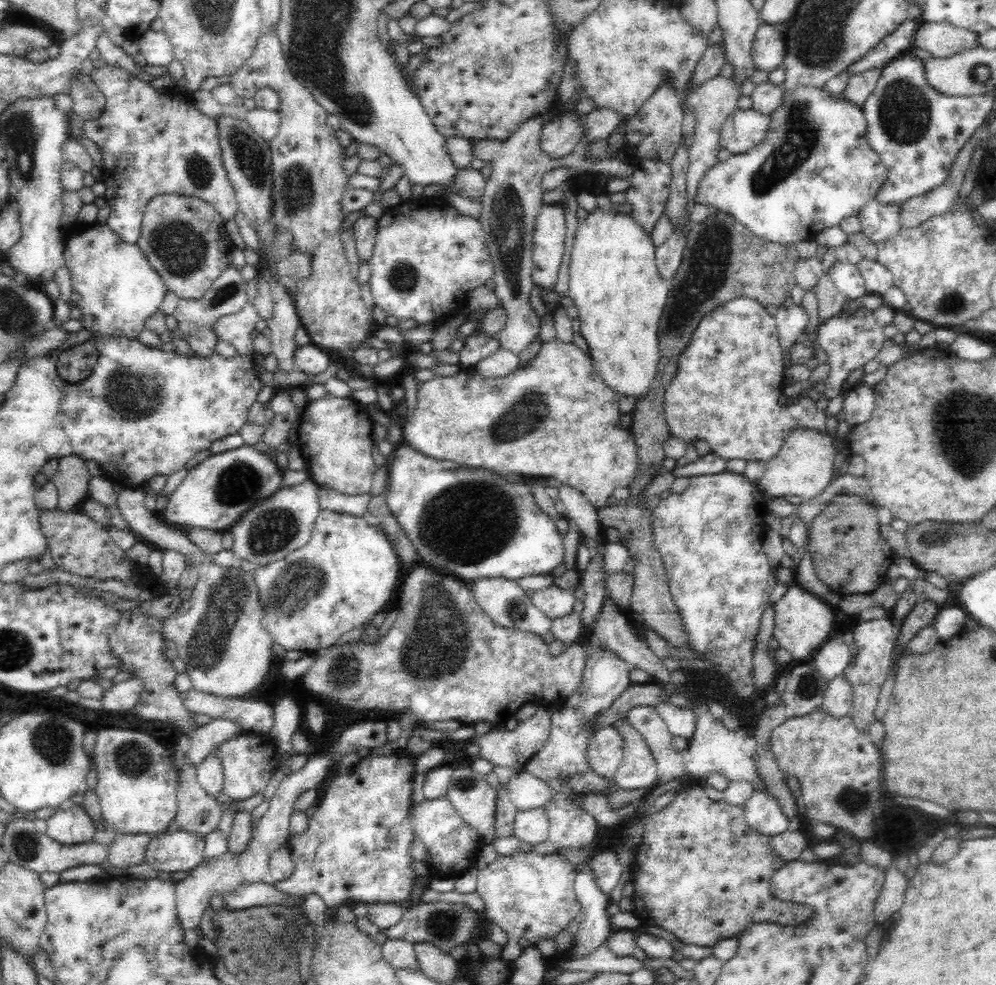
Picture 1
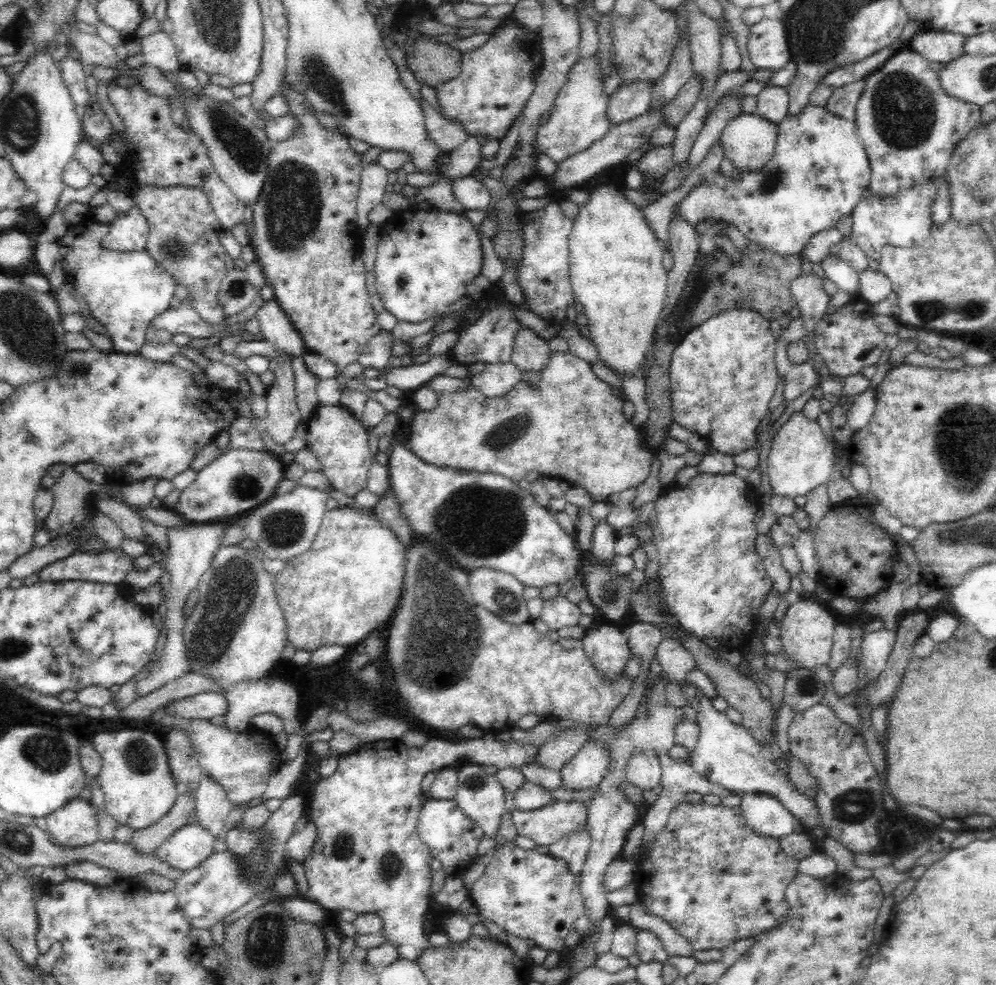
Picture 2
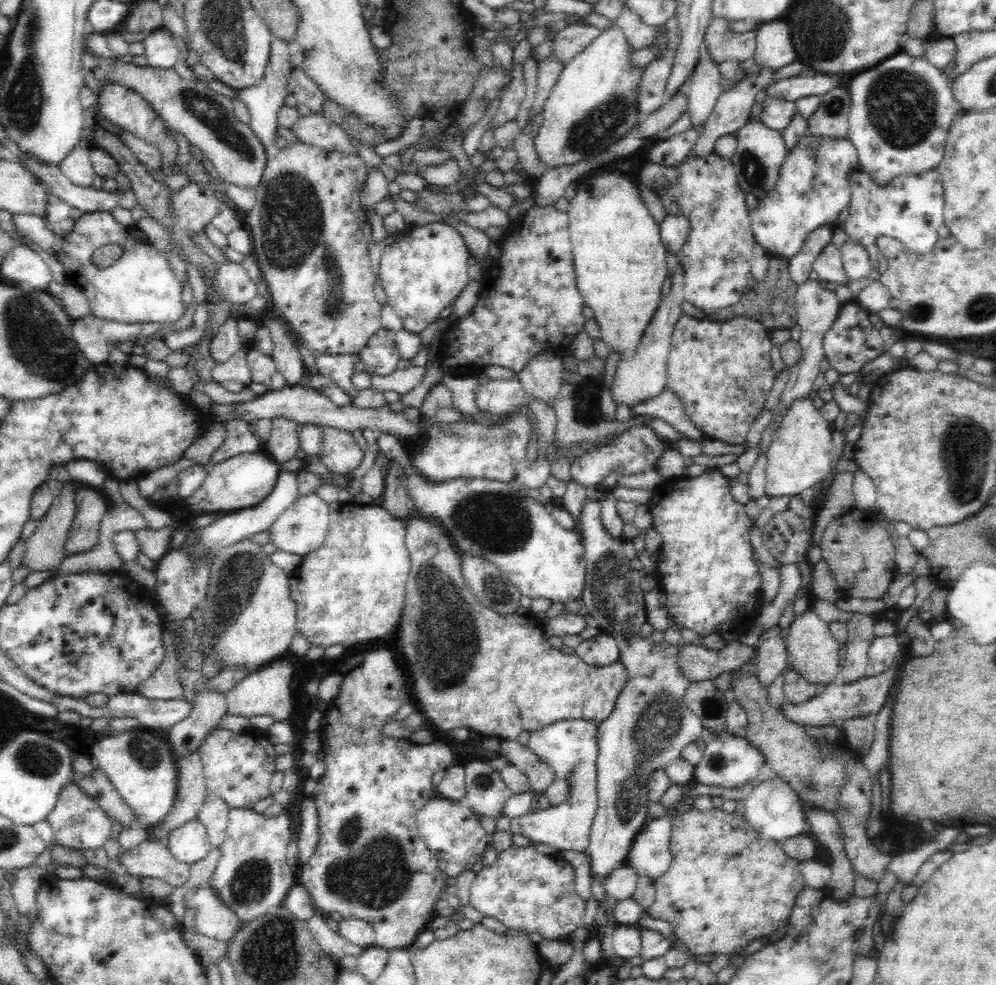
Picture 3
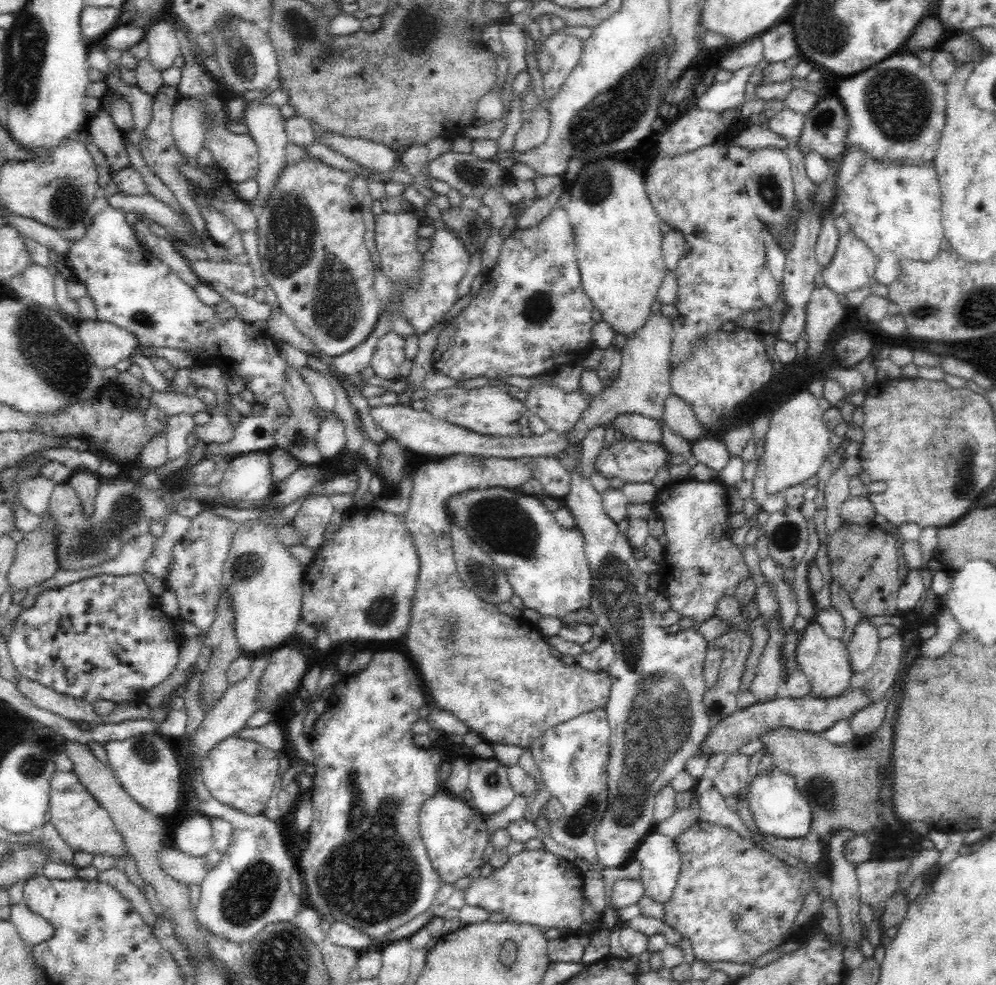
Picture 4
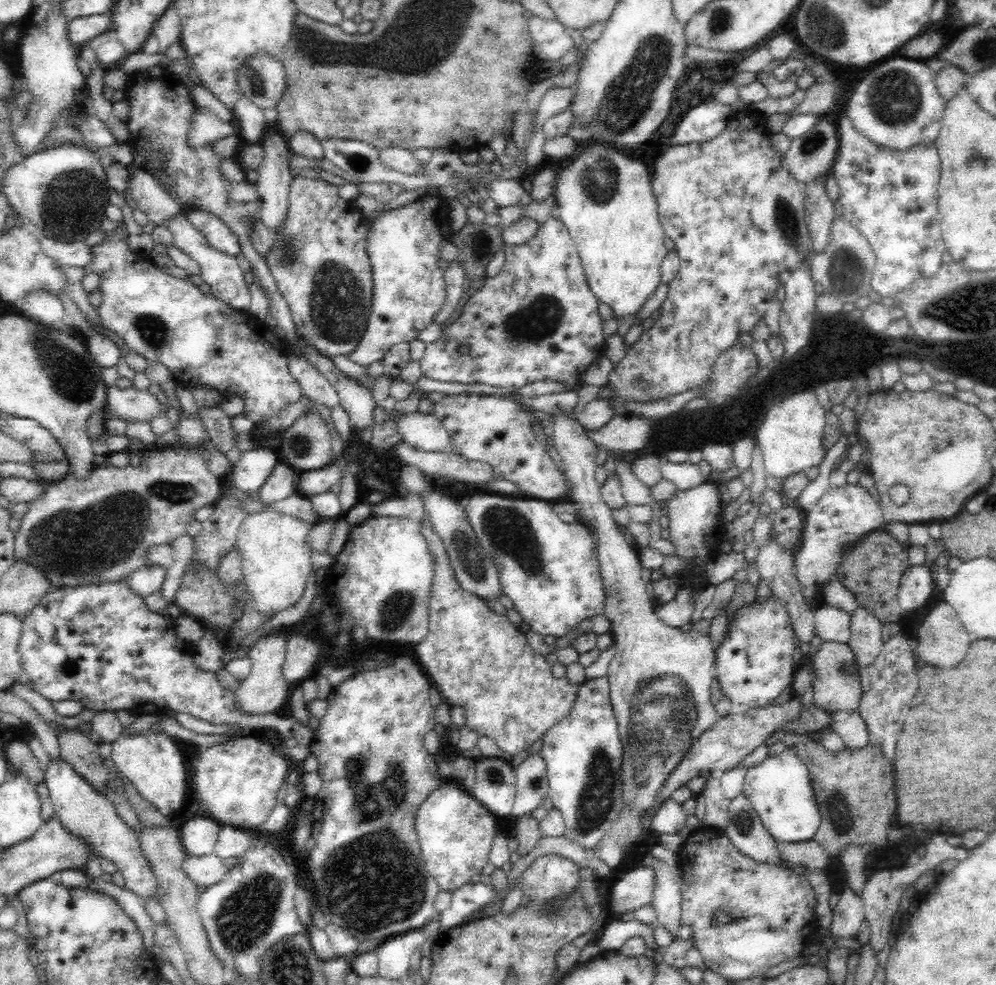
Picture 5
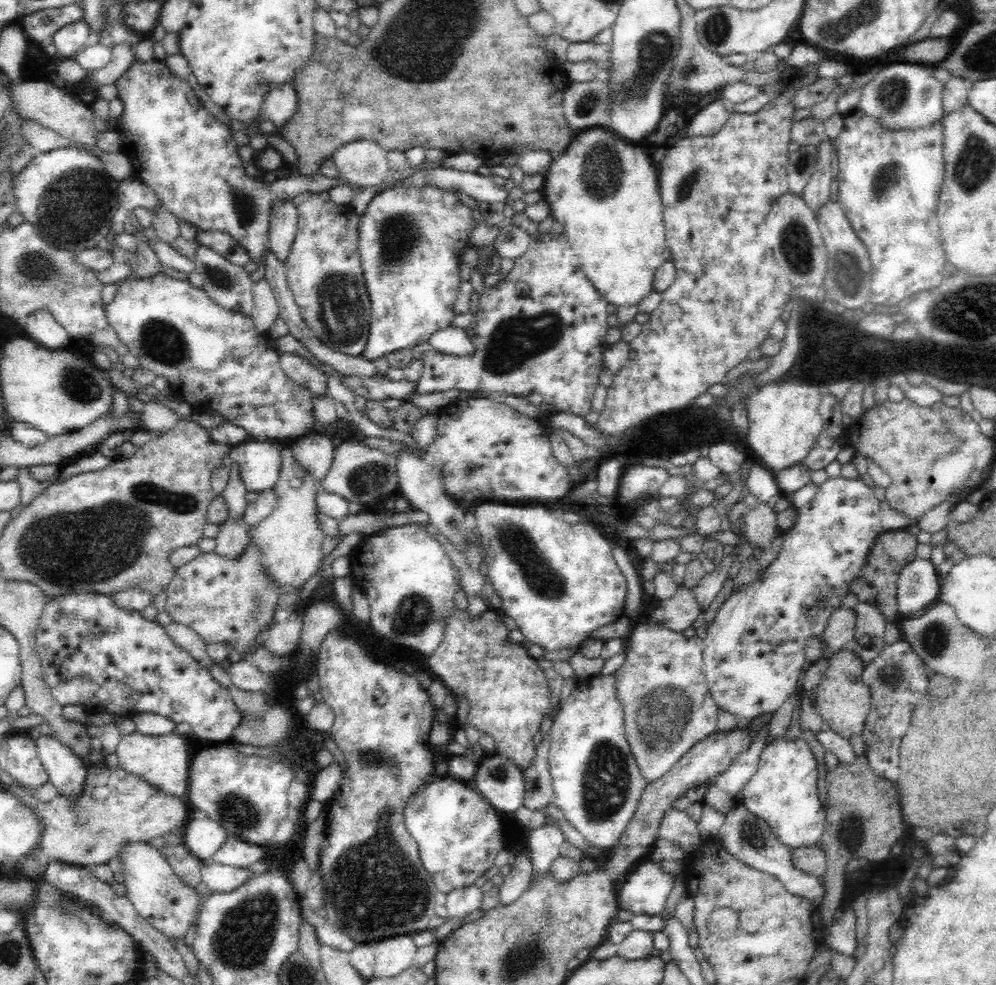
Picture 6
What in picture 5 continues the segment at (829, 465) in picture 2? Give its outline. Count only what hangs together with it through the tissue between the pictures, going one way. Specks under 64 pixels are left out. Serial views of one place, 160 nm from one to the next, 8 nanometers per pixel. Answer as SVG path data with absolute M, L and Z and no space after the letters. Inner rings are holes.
M806 390L788 396L780 406L772 406L764 418L764 424L756 432L756 444L763 456L766 474L785 479L797 472L806 472L818 467L825 455L822 446L826 411L816 399L813 390Z

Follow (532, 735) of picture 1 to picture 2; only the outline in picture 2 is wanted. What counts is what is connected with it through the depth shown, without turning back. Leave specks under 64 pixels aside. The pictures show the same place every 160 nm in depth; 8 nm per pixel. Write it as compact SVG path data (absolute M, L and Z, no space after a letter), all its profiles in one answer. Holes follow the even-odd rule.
M487 731L482 738L468 738L463 742L453 743L446 742L440 738L430 739L426 742L424 748L416 750L416 748L405 748L399 740L385 740L376 741L370 744L362 744L359 748L355 748L350 753L342 754L338 756L338 767L337 770L328 777L321 777L316 784L314 792L312 792L312 802L310 802L310 810L307 815L310 820L314 821L318 836L310 854L304 858L301 862L303 869L306 873L306 878L309 884L307 895L304 898L310 901L316 901L326 912L339 912L344 908L356 912L356 914L374 913L382 918L381 932L384 933L385 942L396 947L400 959L408 959L417 962L417 958L423 950L429 949L430 943L428 942L428 935L424 932L424 920L426 920L426 912L430 908L430 882L432 880L432 868L430 866L430 849L425 842L419 837L417 831L417 822L419 812L422 804L427 798L427 794L422 791L422 778L428 774L428 772L437 772L444 767L449 767L450 764L456 762L459 758L468 756L470 760L477 765L491 765L497 766L497 768L512 767L519 772L519 768L523 764L530 764L535 761L535 754L537 753L538 747L533 744L522 744L521 742L503 742L503 740L496 740L495 732Z

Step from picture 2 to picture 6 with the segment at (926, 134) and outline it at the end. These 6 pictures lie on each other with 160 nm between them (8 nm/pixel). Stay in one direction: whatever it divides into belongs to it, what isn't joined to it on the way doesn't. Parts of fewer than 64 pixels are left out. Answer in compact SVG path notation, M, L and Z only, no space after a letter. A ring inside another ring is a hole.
M902 60L886 64L871 82L863 86L856 110L880 121L886 130L923 129L942 122L943 85L934 76L931 66L905 63Z

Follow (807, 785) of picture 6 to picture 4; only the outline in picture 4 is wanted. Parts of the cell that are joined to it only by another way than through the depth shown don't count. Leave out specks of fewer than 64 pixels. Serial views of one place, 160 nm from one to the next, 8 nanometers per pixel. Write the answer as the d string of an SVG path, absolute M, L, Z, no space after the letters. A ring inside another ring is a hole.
M776 766L757 772L749 785L749 807L761 832L776 838L811 837L812 811L806 798L798 791L796 779Z

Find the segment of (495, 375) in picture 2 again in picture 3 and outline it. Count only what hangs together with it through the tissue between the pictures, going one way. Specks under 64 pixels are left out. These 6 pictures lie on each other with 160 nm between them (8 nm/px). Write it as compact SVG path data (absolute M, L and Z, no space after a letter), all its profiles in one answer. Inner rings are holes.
M490 379L478 386L475 398L479 413L492 417L504 416L510 410L527 406L528 400L519 379Z

